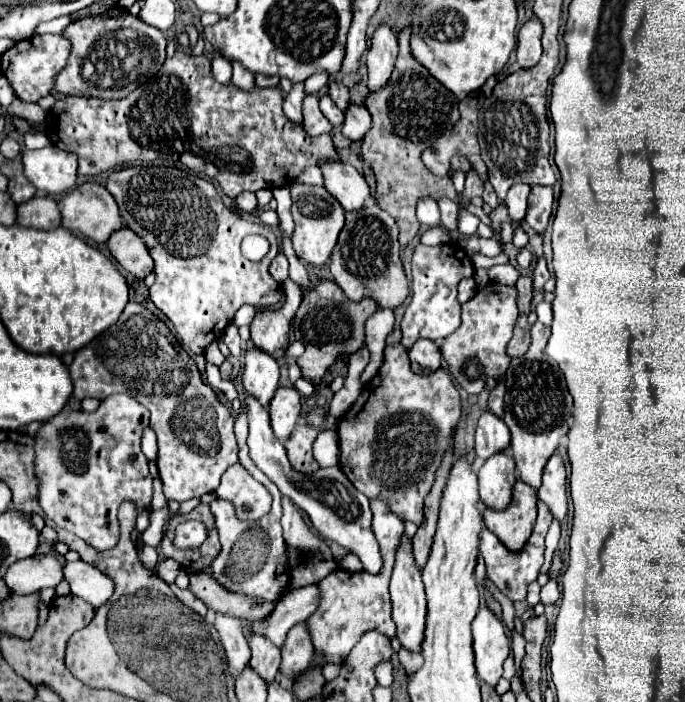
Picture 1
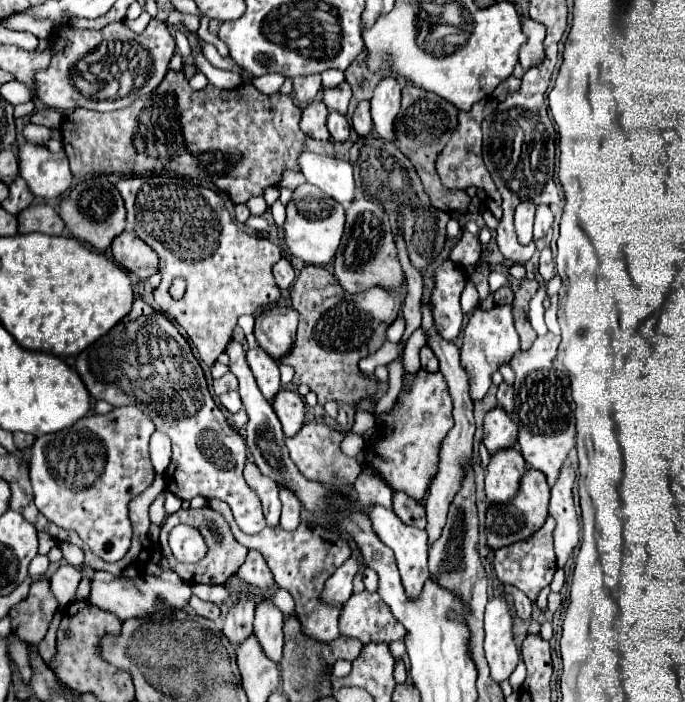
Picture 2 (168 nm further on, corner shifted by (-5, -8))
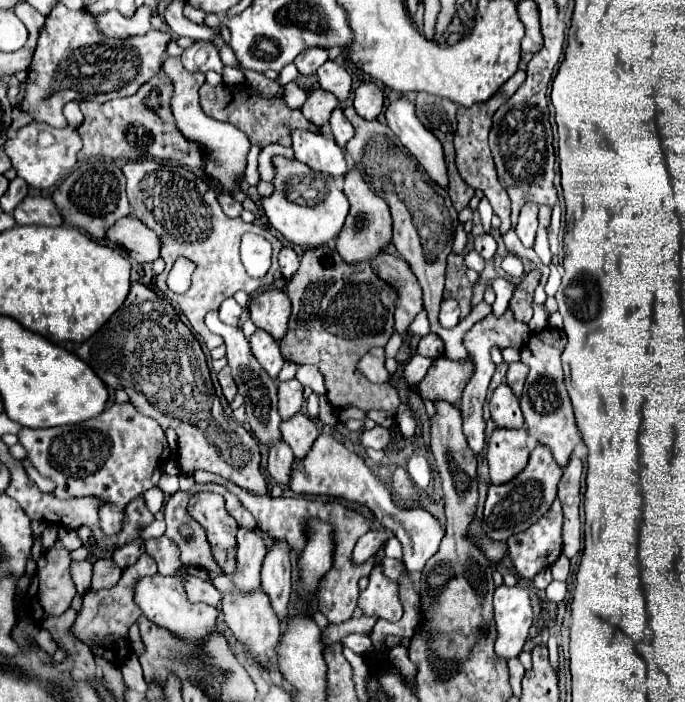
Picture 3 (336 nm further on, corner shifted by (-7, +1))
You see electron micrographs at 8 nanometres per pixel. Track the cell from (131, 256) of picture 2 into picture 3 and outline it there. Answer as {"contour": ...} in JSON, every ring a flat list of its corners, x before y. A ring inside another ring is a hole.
{"contour":[[126,216,120,222,116,222,106,238,114,244,126,250,126,254,144,264,144,262,154,262,160,254,160,238,148,228,144,226,138,218,134,216]]}

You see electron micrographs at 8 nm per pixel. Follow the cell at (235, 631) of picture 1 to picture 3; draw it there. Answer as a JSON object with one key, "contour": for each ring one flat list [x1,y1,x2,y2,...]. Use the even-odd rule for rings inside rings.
{"contour":[[238,528,236,572,212,576,212,584,222,594,228,592,252,592,260,588,260,570,266,556,264,538,258,530]]}

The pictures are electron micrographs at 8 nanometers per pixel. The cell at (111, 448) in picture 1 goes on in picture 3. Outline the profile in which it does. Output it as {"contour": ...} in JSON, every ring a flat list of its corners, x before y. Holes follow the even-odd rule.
{"contour":[[132,402,112,404,96,418,72,426,40,430,22,428,18,440,24,444,34,468,56,484,52,492,56,498,70,500,92,496,102,502,98,514,106,538,116,536,122,530,128,502,158,484,170,458,160,424,140,414]]}

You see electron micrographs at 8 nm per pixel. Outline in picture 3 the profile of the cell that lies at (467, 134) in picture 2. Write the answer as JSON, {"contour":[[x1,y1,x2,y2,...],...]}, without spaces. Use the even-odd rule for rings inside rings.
{"contour":[[518,70,512,78,508,78,508,82,504,82,504,86,490,98,490,102,480,102,470,108,460,106,458,108,458,128,454,134,456,166,460,170,460,176,470,188,480,188,484,192,484,196,490,200,494,214,502,220,502,224,500,224,502,234,510,230,510,198,508,198,506,190,502,188,502,184,496,180,496,168,494,168,490,148,488,148,488,132,492,126,492,114,518,90,518,86,524,82,524,78,526,78,526,74,522,70]]}

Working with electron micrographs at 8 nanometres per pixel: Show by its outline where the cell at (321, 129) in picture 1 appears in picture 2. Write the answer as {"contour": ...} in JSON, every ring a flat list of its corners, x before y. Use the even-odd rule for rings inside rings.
{"contour":[[312,101,304,111,302,111,302,119,300,119,300,129,314,137,314,139,330,139,328,127,326,127,326,117,328,117,328,109,324,107,322,101]]}

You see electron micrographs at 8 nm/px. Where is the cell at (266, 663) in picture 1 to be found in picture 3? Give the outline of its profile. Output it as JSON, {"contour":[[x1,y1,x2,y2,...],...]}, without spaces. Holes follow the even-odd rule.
{"contour":[[276,542,262,564,262,590,268,594,276,616,284,622,288,618,288,600,292,588,292,556,288,546]]}

